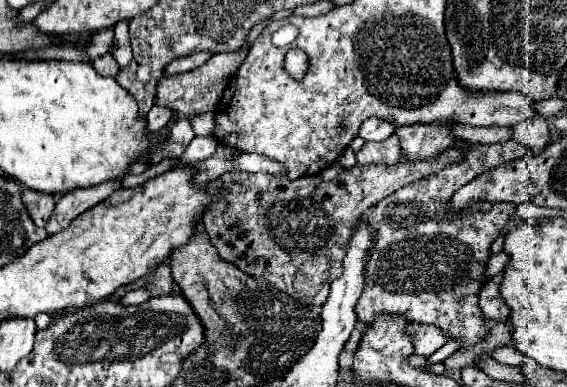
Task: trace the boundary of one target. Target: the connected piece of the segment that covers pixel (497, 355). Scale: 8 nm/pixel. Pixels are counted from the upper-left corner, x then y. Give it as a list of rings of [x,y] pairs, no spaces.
[[[499,347],[493,353],[493,359],[501,361],[505,365],[523,365],[525,363],[525,355],[519,349],[515,349],[515,347]]]

